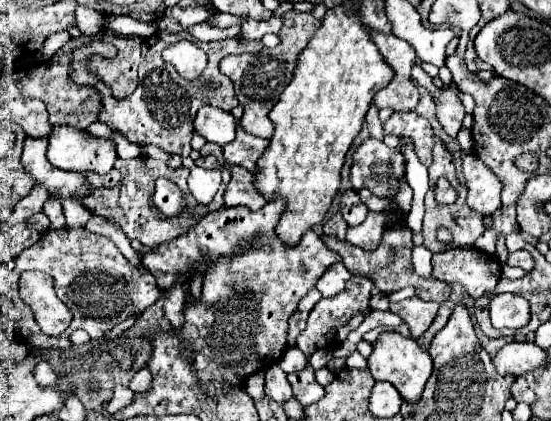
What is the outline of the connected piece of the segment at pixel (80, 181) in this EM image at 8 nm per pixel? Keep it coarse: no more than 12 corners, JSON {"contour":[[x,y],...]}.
{"contour":[[26,137],[24,169],[50,193],[84,199],[86,177],[50,165],[48,141]]}

